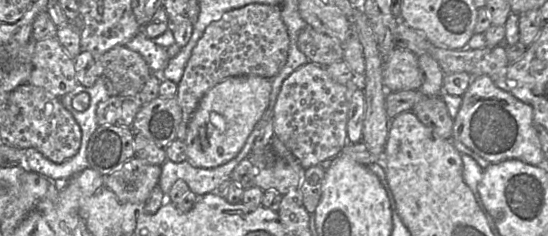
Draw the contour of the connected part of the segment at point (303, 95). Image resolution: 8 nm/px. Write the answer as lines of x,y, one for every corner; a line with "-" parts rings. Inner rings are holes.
308,62
293,71
282,83
272,112
275,136
307,169
333,159
348,144
348,102
346,85
331,79
325,67

